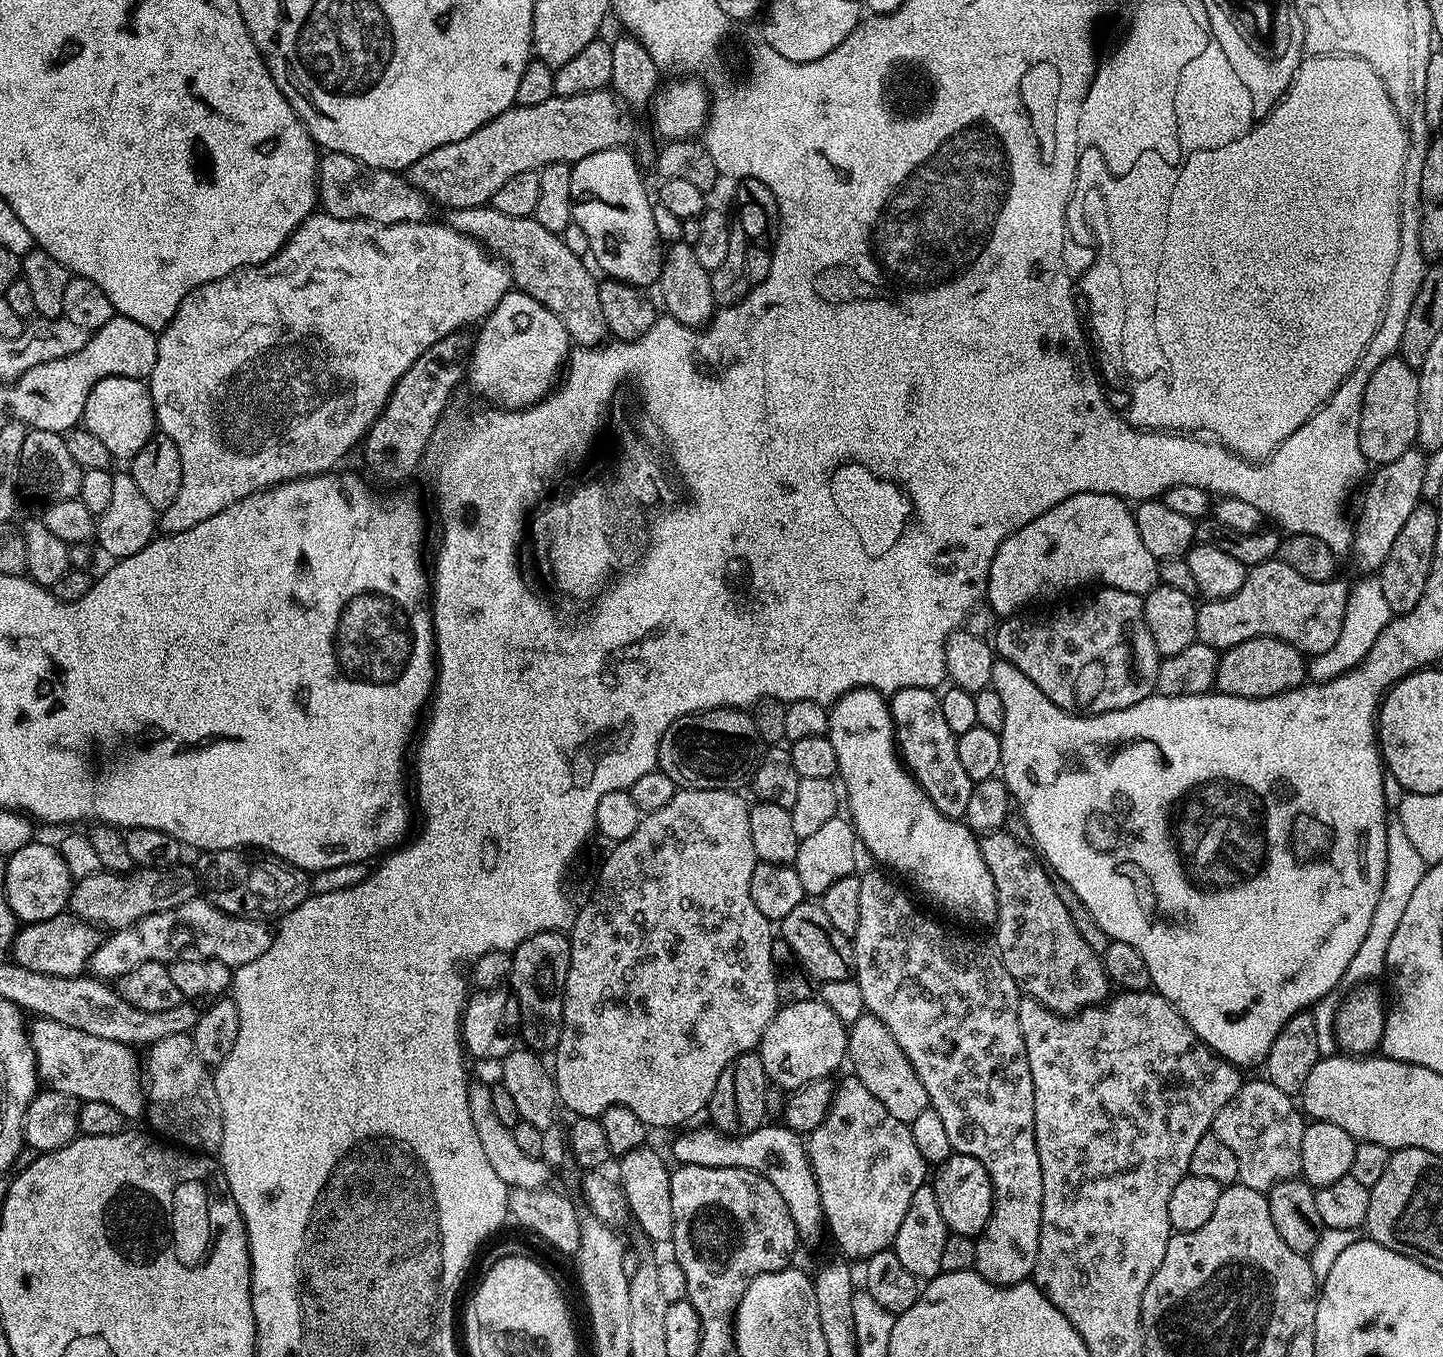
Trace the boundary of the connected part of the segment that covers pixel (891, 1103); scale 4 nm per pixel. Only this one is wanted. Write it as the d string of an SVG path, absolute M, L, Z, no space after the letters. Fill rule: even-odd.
M865 1014L850 1025L846 1060L849 1065L852 1063L851 1075L858 1077L862 1086L866 1086L866 1090L870 1090L870 1094L874 1094L874 1098L878 1098L878 1102L882 1102L882 1106L902 1123L911 1125L922 1110L930 1107L926 1086L922 1086L918 1074L914 1074L914 1066L910 1066L906 1054L902 1054L902 1046L894 1042L894 1034L890 1034L877 1016Z

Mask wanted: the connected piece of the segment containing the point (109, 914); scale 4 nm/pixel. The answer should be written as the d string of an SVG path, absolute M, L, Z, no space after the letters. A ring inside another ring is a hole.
M173 866L171 868L141 868L137 867L131 872L107 872L99 871L90 874L89 877L77 879L72 885L72 896L68 900L68 908L71 915L85 920L87 924L99 926L104 930L115 930L118 928L128 928L134 922L146 918L155 912L165 912L174 910L186 902L197 899L198 881L195 871L191 867Z

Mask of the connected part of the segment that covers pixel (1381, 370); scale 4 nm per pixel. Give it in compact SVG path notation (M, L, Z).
M1399 355L1386 358L1366 382L1366 394L1362 398L1362 418L1358 430L1360 453L1369 465L1379 466L1402 458L1413 451L1418 434L1418 372Z

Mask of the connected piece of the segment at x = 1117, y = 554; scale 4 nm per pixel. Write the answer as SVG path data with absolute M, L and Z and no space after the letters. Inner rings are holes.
M1079 492L1078 494L1074 494L1070 498L1066 498L1062 502L1058 502L1058 506L1054 506L1050 510L1046 510L1046 514L1038 514L1038 518L1034 518L1034 522L1026 522L1026 526L1022 526L1022 530L1014 530L1014 534L1010 534L1007 538L1002 542L1002 546L998 546L998 550L994 554L994 562L990 562L990 574L988 575L988 591L986 593L986 604L989 604L990 607L993 608L994 611L997 612L997 617L1003 618L1006 616L1015 616L1021 610L1027 609L1029 607L1028 604L1031 600L1040 600L1043 596L1052 596L1055 592L1064 592L1067 588L1076 588L1079 584L1092 584L1091 586L1103 586L1106 588L1117 588L1118 590L1126 590L1127 592L1133 592L1134 595L1143 598L1146 593L1150 590L1154 590L1156 585L1160 583L1160 565L1156 559L1154 554L1150 554L1150 550L1146 550L1145 544L1142 543L1142 538L1138 535L1138 526L1136 525L1136 518L1133 512L1133 509L1129 507L1127 503L1119 496L1111 496L1110 494L1098 494L1097 492Z

